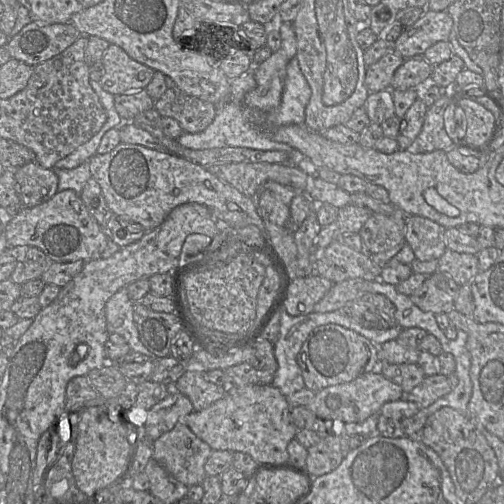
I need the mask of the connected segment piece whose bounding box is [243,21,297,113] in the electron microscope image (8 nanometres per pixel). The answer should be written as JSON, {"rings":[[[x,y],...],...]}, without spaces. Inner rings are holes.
{"rings":[[[277,21],[281,47],[258,66],[253,67],[256,86],[243,101],[247,108],[261,112],[275,110],[281,101],[289,61],[296,56],[297,42],[291,22]]]}

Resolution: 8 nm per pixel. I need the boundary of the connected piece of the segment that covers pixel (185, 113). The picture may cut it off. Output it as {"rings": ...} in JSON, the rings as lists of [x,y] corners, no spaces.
{"rings":[[[168,88],[155,101],[154,108],[162,117],[178,121],[184,132],[195,134],[204,131],[214,120],[216,106],[180,90]]]}

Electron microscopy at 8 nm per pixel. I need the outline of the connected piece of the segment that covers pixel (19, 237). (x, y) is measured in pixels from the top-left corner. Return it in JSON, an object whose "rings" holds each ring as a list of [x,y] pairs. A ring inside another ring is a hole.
{"rings":[[[70,189],[56,192],[51,199],[38,206],[22,208],[6,226],[9,248],[36,247],[42,250],[52,262],[58,263],[100,259],[107,247],[107,238],[80,196]]]}

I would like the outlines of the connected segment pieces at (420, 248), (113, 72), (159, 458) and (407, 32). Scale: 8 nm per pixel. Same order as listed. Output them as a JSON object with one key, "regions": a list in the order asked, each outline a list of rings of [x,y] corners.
{"regions":[[[[407,216],[405,241],[420,261],[439,260],[447,250],[445,228],[422,216]]],[[[110,44],[101,60],[104,73],[99,81],[106,92],[117,96],[145,89],[155,70],[132,59],[121,47]]],[[[179,421],[172,430],[165,432],[153,442],[152,458],[176,480],[190,487],[202,484],[205,479],[205,463],[211,451],[211,447],[198,438],[185,421]]],[[[426,10],[412,26],[406,27],[393,44],[393,49],[404,59],[423,55],[440,41],[448,41],[453,20],[447,11]]]]}

